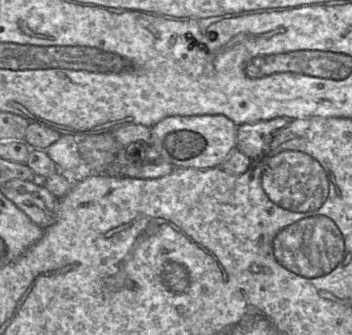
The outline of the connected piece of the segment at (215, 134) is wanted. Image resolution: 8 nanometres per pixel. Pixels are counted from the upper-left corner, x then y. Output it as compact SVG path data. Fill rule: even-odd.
M222 114L169 116L151 127L150 145L176 167L219 167L237 148L237 129L238 126Z

